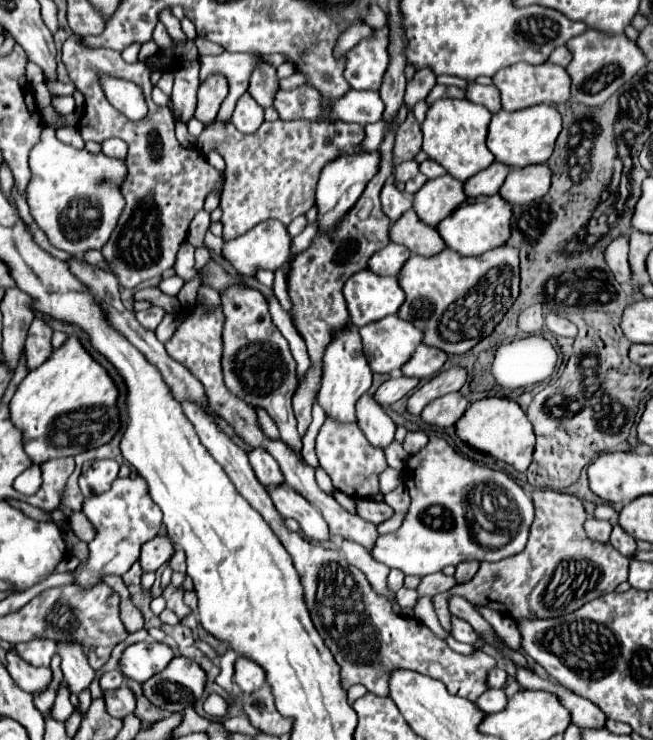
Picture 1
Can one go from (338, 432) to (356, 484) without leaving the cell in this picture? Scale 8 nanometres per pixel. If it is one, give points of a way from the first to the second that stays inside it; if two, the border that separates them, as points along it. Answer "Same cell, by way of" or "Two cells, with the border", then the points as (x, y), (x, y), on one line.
Same cell, by way of (352, 471)

